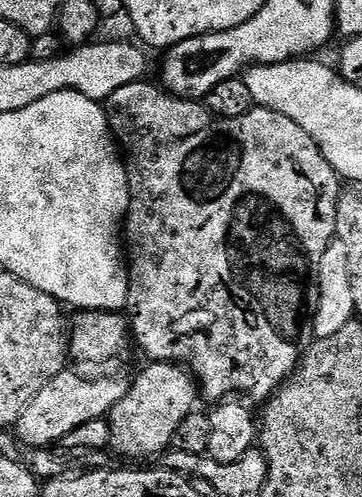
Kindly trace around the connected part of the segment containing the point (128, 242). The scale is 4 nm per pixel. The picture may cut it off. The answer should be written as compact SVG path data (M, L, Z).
M140 80L133 84L125 84L125 88L117 88L117 92L113 92L113 96L109 96L105 103L107 111L107 122L111 126L112 135L121 147L122 157L125 159L127 167L127 179L129 180L129 192L131 193L131 203L127 209L125 219L125 265L127 268L127 283L129 284L129 292L127 293L127 305L125 307L126 317L129 319L129 330L139 341L139 346L148 355L146 356L152 362L173 362L176 364L185 364L186 369L190 370L196 383L197 390L200 395L203 394L211 401L211 404L218 404L228 396L235 396L240 390L243 394L248 394L252 398L252 403L266 403L268 399L274 395L275 391L295 373L299 367L299 362L303 358L303 353L311 347L313 341L313 311L315 308L315 300L317 297L317 283L319 281L319 261L321 256L325 256L325 248L333 241L336 241L337 234L335 229L339 226L339 185L341 179L335 170L329 164L329 160L325 160L325 156L317 148L317 144L309 136L309 132L305 132L297 124L293 124L293 120L289 120L289 116L281 116L272 110L256 108L250 110L245 116L237 116L236 118L217 118L202 101L192 100L190 98L176 98L175 95L167 93L162 85L155 84L150 86L147 80Z

